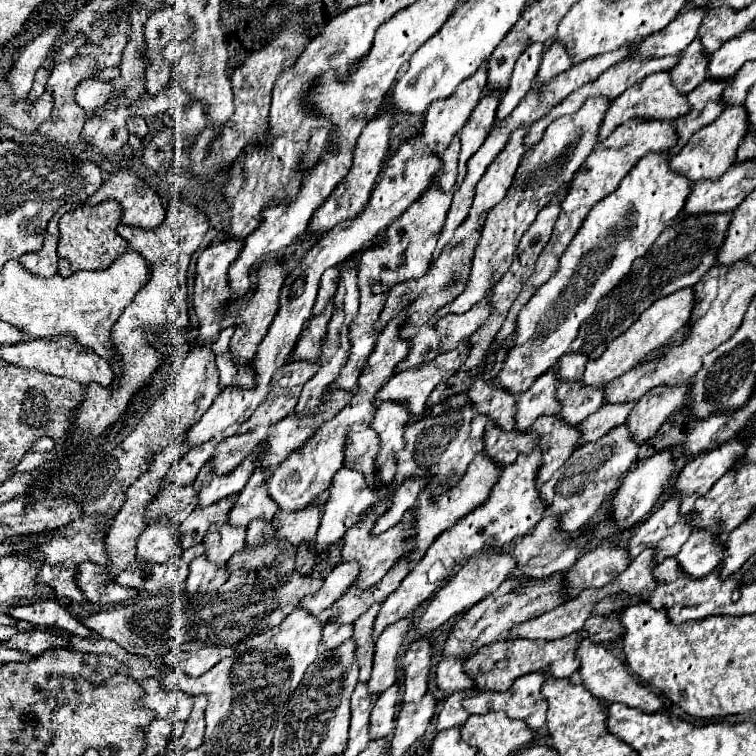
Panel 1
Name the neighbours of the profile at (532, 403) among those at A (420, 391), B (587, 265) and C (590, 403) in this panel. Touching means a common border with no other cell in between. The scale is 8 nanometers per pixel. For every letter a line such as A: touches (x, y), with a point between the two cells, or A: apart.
A: apart
B: touches (535, 379)
C: touches (558, 399)

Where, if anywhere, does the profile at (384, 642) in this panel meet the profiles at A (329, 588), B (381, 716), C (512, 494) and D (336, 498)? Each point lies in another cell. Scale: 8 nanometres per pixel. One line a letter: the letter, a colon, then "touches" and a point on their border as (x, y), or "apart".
A: apart
B: touches (388, 688)
C: touches (393, 623)
D: apart

